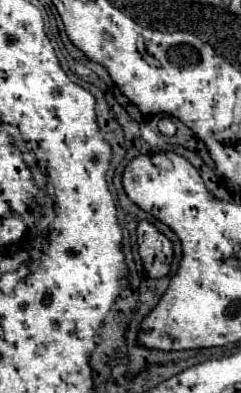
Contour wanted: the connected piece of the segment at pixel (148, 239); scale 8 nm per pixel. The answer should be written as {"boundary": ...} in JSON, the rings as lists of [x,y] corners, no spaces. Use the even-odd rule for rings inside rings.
{"boundary":[[[147,220],[139,222],[137,238],[139,238],[139,254],[143,258],[143,266],[149,272],[149,276],[153,278],[165,276],[171,270],[173,260],[171,240]]]}

